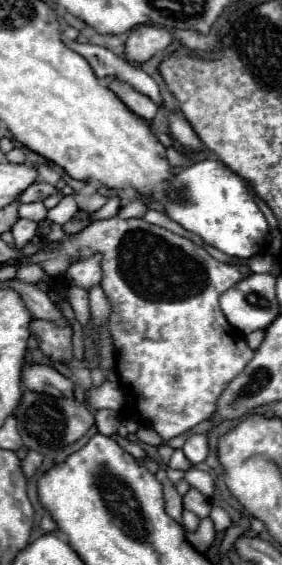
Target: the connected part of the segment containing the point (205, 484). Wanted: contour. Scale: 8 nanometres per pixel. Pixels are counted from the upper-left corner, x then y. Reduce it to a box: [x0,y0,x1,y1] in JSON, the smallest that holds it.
[185,466,215,498]

